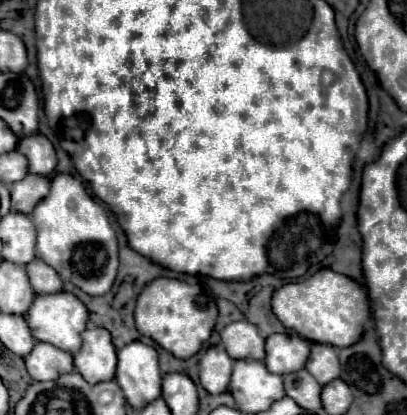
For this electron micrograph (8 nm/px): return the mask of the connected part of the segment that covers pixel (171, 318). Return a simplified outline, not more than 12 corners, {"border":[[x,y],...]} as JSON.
{"border":[[177,278],[137,298],[137,330],[195,356],[217,320],[213,294]]}

